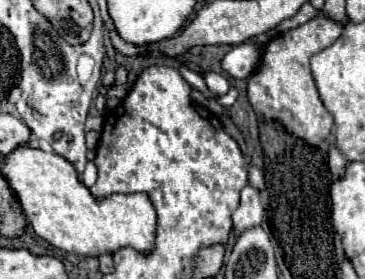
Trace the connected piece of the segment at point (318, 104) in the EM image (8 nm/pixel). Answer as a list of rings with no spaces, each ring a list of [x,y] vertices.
[[[316,17],[296,29],[280,33],[264,47],[260,67],[248,79],[248,99],[254,111],[260,117],[280,121],[288,131],[308,141],[310,145],[320,145],[330,135],[334,125],[332,115],[328,113],[328,109],[318,97],[312,73],[310,73],[310,57],[316,55],[316,51],[330,47],[342,35],[342,29],[344,25],[336,21]]]

